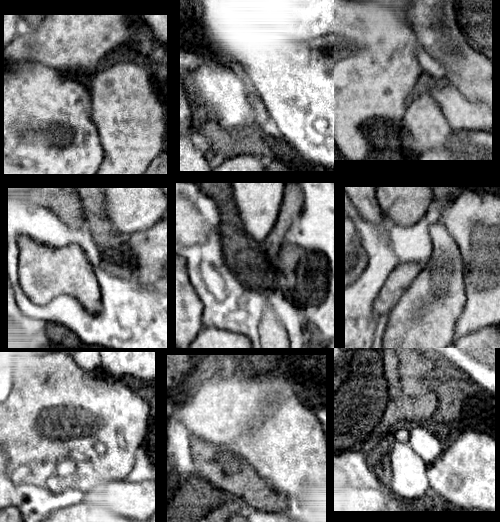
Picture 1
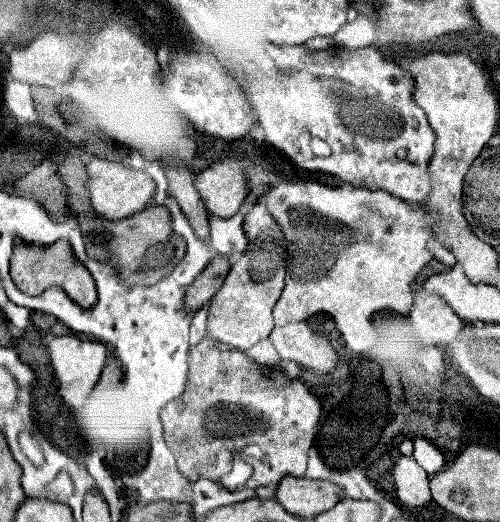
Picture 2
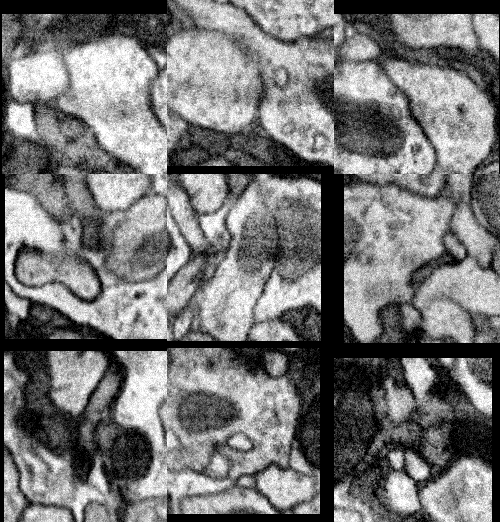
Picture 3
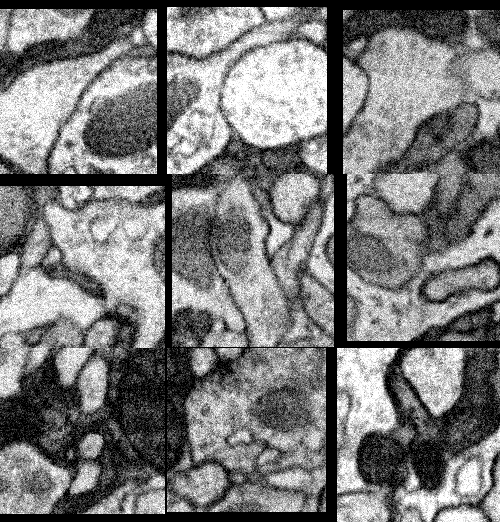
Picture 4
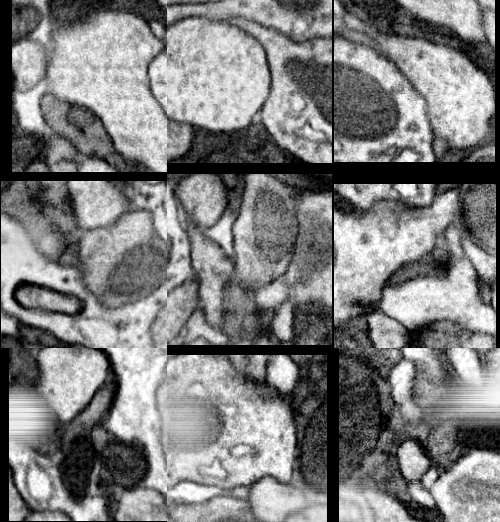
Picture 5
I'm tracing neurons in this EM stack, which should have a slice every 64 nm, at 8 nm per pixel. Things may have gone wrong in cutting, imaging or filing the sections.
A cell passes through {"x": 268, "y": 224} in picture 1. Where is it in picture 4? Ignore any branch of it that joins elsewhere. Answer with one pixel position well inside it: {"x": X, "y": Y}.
{"x": 436, "y": 370}

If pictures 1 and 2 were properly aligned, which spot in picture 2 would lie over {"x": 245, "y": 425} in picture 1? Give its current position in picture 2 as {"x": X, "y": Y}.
{"x": 87, "y": 70}

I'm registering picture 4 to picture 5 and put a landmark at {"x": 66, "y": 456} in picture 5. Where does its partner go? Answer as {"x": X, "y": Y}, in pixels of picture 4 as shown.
{"x": 444, "y": 456}

